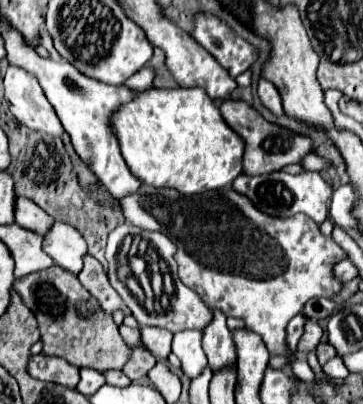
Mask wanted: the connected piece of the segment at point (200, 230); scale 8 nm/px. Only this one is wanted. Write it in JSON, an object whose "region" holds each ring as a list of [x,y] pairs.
{"region":[[[148,184],[128,198],[122,198],[124,218],[144,230],[158,230],[168,234],[176,242],[176,262],[180,280],[194,290],[202,302],[214,310],[218,308],[226,316],[236,316],[246,322],[246,328],[260,334],[270,356],[286,356],[288,362],[282,368],[290,378],[296,378],[292,364],[296,362],[294,352],[286,344],[286,326],[288,322],[302,312],[304,304],[312,298],[332,298],[340,290],[340,282],[332,278],[334,262],[346,258],[346,252],[330,238],[324,236],[316,222],[306,218],[306,214],[296,214],[292,218],[276,218],[262,214],[250,198],[238,194],[232,186],[220,190],[210,190],[204,194],[184,196],[172,188],[152,188]]]}

